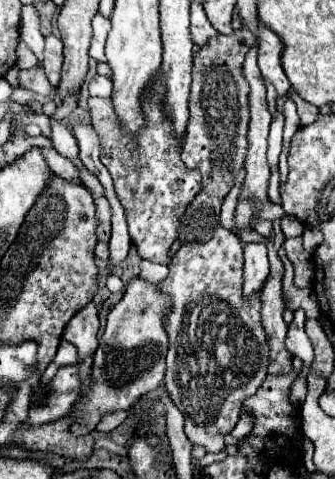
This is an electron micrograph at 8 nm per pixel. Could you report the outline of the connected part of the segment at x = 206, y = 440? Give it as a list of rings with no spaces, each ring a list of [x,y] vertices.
[[[220,226],[214,232],[212,240],[180,246],[172,262],[168,264],[170,274],[160,284],[162,292],[170,296],[170,308],[168,308],[170,322],[166,326],[170,346],[168,346],[168,358],[166,358],[168,370],[166,370],[164,382],[172,402],[184,414],[186,436],[194,444],[204,446],[206,452],[220,452],[226,448],[224,438],[234,430],[244,400],[256,394],[256,390],[260,388],[266,376],[268,346],[266,346],[264,328],[260,324],[260,294],[244,302],[242,264],[244,260],[242,260],[240,238]]]

